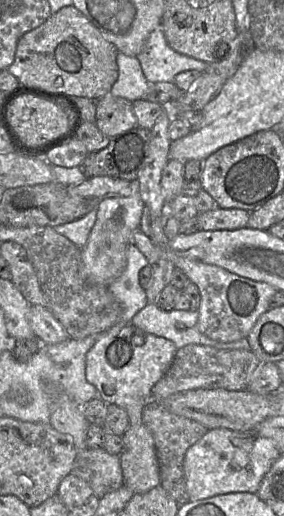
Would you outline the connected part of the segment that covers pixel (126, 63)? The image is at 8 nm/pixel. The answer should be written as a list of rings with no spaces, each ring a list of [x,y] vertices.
[[[119,52],[117,65],[119,70],[118,79],[110,93],[131,102],[145,99],[151,83],[146,79],[138,58]]]

